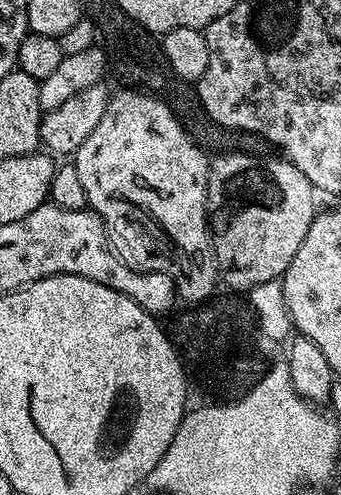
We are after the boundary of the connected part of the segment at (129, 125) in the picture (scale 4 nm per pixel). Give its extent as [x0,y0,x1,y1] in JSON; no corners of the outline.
[76,88,219,304]

